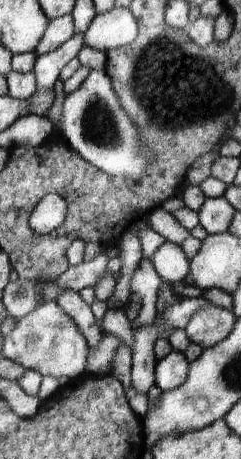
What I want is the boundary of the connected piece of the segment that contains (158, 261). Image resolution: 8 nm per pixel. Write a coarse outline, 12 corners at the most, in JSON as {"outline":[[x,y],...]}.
{"outline":[[166,240],[151,256],[156,273],[170,282],[189,274],[189,259]]}

